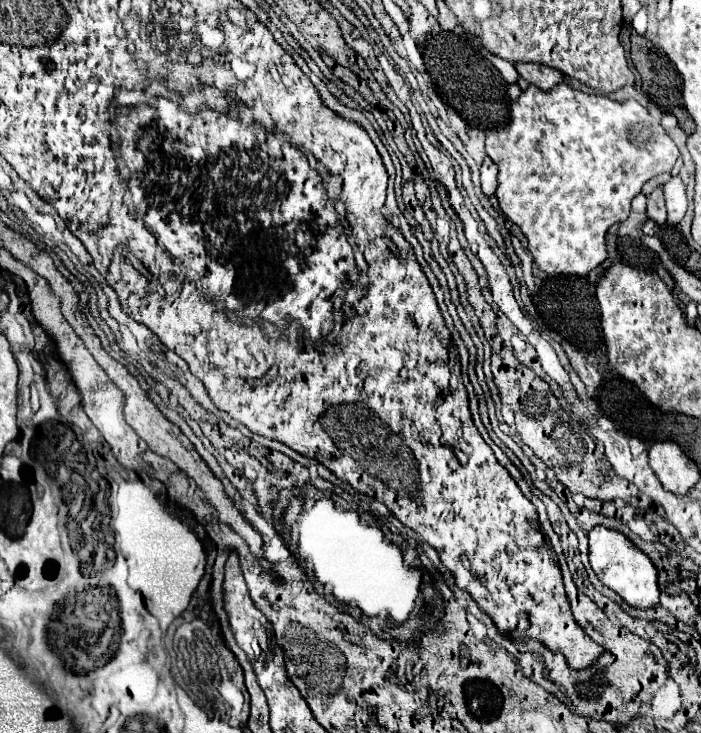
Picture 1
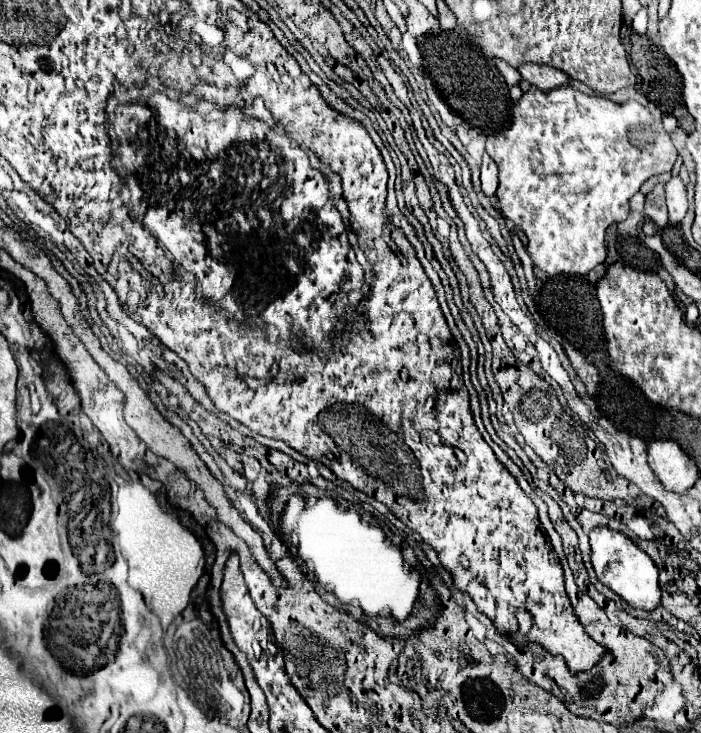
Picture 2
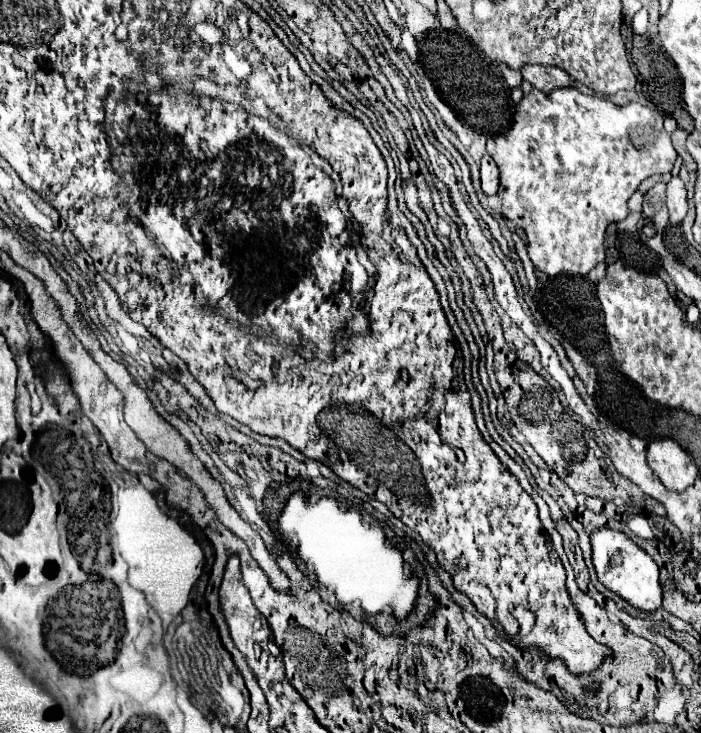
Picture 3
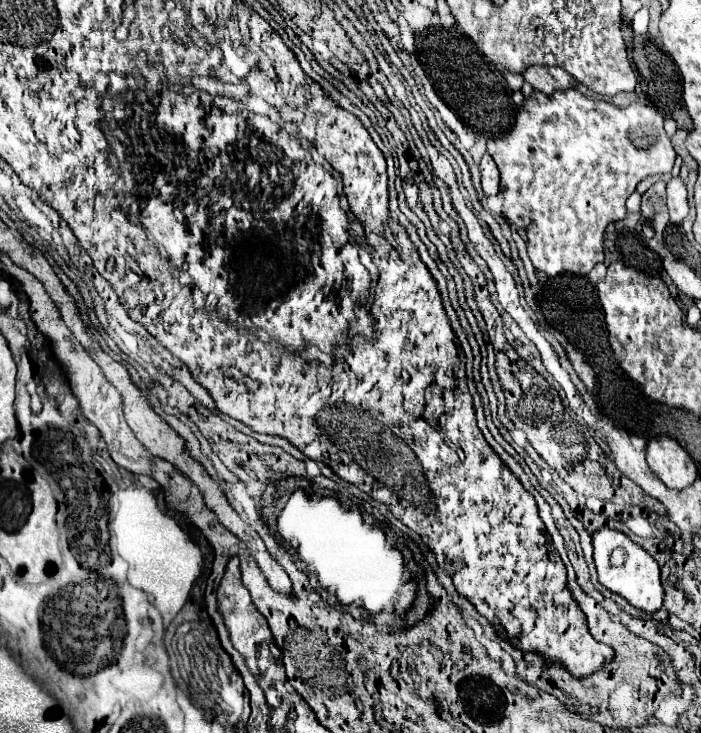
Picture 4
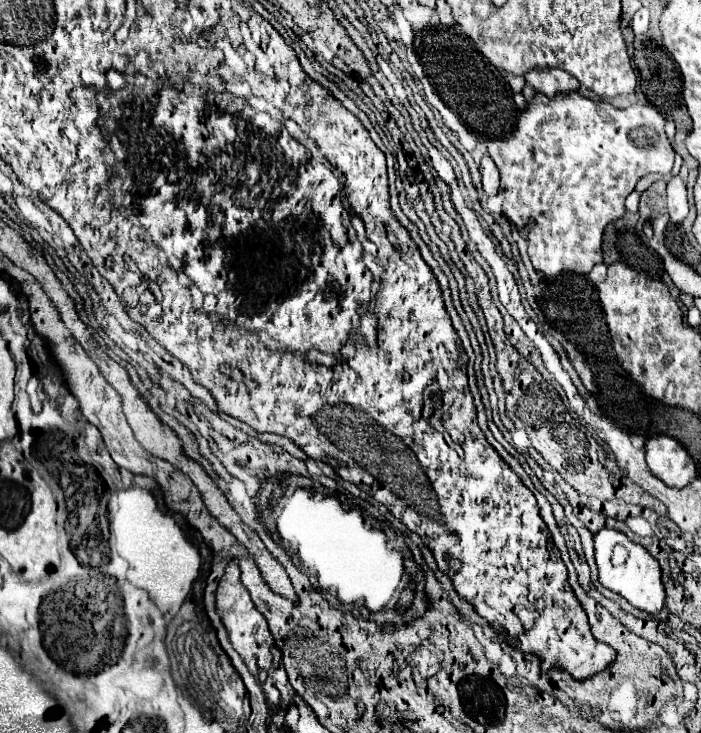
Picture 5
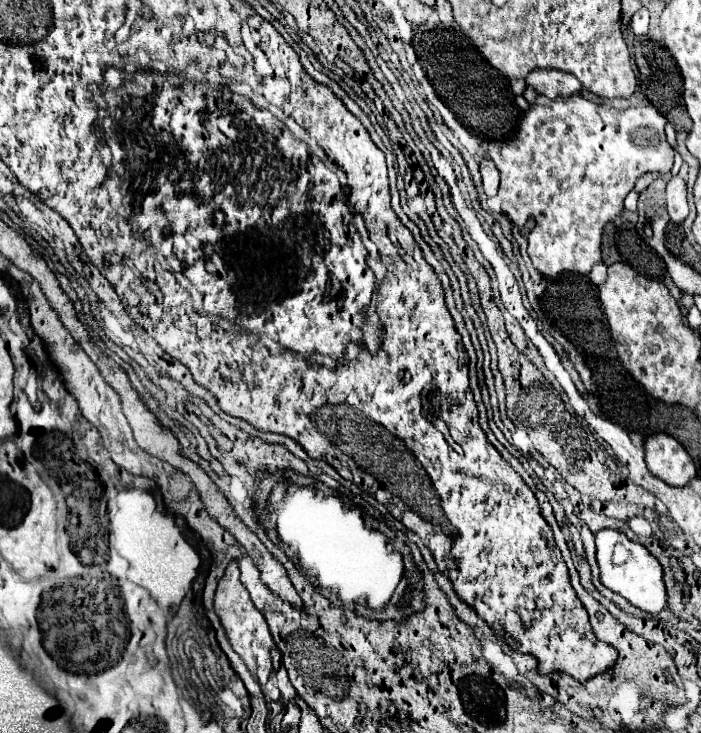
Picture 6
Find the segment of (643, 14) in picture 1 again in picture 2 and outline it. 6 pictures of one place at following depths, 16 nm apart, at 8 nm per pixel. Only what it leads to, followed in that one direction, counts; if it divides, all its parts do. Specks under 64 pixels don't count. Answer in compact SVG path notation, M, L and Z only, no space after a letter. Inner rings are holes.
M642 8L642 10L638 10L636 12L636 16L634 16L634 20L632 20L632 28L634 28L634 32L639 35L646 34L648 24L648 12L646 8Z

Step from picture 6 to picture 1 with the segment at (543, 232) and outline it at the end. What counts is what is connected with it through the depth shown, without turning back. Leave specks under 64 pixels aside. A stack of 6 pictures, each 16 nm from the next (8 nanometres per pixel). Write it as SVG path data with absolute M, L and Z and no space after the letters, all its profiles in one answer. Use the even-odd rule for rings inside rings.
M566 84L544 92L530 86L510 106L510 124L486 134L486 152L498 166L496 198L502 214L510 218L528 238L528 252L550 276L578 274L586 276L606 260L606 230L628 218L630 200L652 176L670 172L678 154L668 132L648 108L636 100L614 102L608 96L594 96L574 90Z

